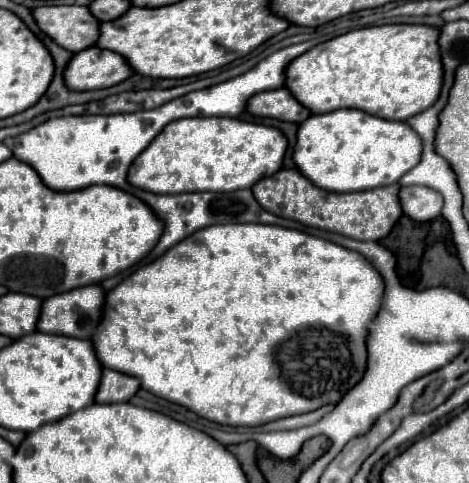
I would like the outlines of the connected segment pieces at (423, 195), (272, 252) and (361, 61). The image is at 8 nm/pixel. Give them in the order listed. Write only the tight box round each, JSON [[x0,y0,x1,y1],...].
[[400,186,442,222],[92,224,384,426],[286,24,444,120]]

